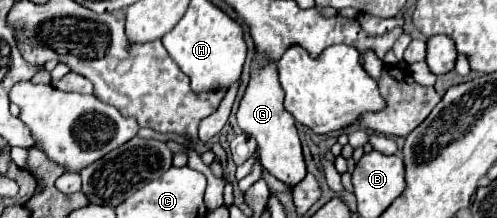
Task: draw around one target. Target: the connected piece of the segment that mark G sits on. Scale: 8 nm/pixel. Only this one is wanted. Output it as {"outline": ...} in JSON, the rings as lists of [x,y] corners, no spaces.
{"outline":[[[253,60],[251,82],[245,90],[241,104],[239,104],[237,122],[239,122],[241,130],[249,132],[257,140],[261,166],[271,176],[275,176],[279,182],[283,182],[291,188],[297,186],[305,178],[307,170],[305,170],[305,162],[303,162],[303,154],[301,154],[301,142],[297,136],[293,116],[283,108],[283,90],[281,90],[281,84],[277,80],[275,64],[267,64],[265,68],[257,70],[255,60]]]}

